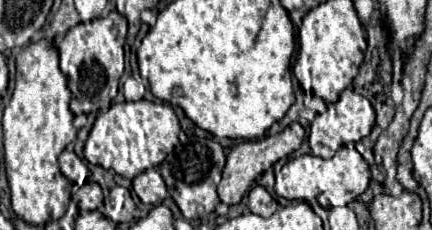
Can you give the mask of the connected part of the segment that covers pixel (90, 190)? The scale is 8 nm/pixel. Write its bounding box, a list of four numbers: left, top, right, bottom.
[78,183,103,211]

